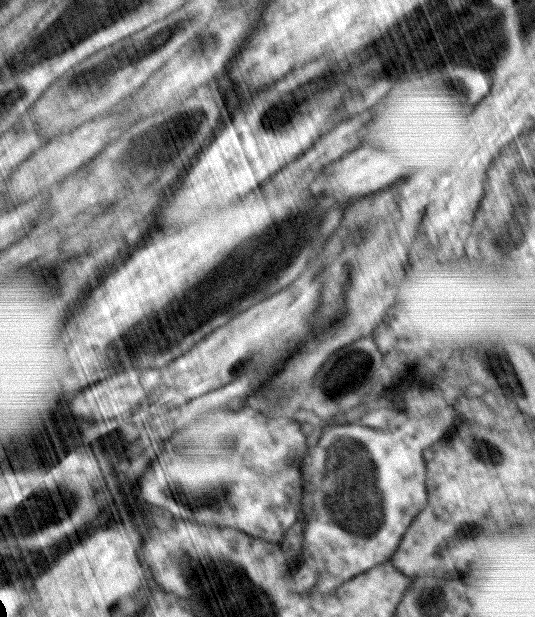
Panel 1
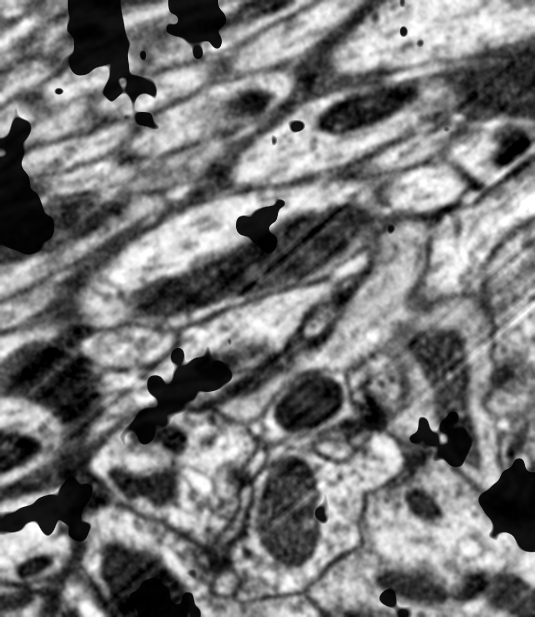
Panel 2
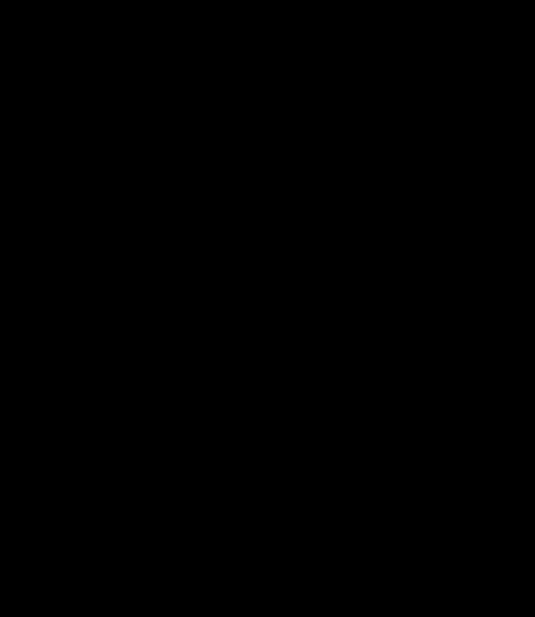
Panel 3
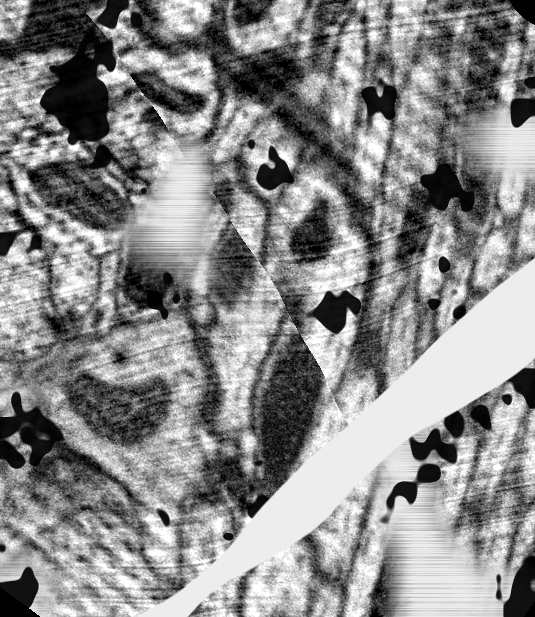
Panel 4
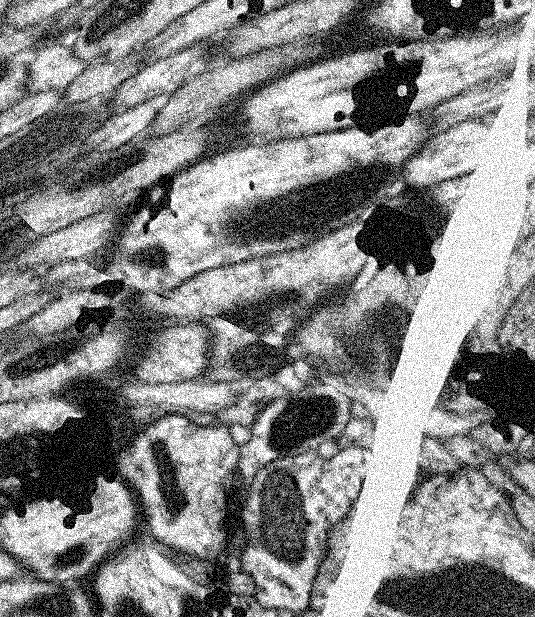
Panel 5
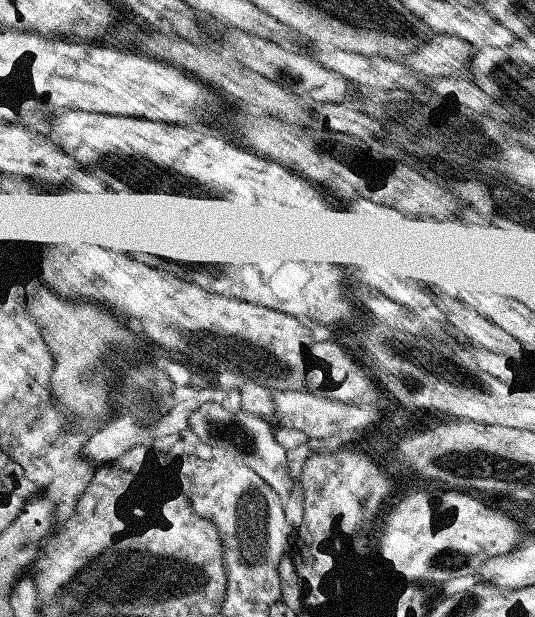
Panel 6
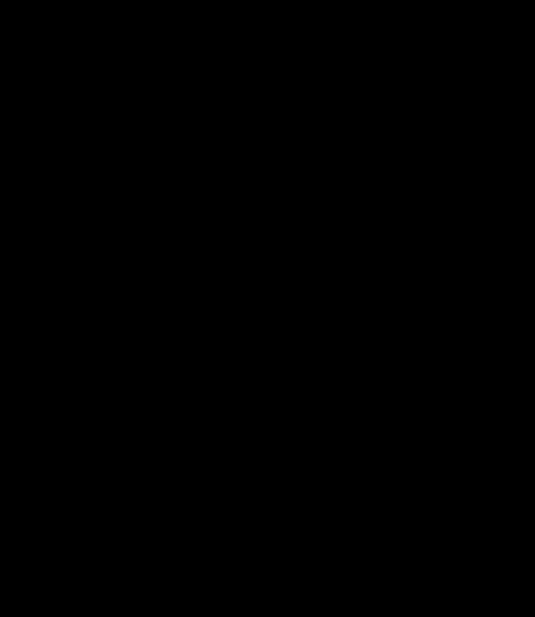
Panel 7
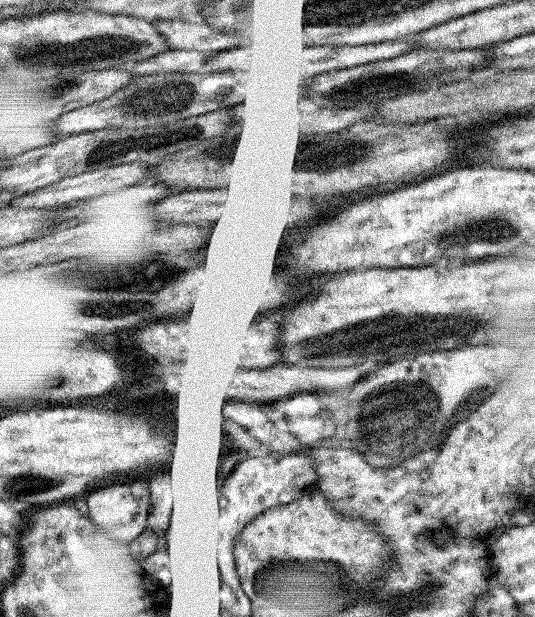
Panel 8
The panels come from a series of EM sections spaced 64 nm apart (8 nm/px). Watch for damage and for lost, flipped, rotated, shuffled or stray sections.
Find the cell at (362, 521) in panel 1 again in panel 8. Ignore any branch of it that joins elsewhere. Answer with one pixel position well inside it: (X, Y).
(254, 485)

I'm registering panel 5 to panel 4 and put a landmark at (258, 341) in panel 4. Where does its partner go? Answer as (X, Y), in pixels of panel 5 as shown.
(260, 272)

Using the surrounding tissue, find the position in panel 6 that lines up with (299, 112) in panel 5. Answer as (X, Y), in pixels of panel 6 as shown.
(197, 112)

